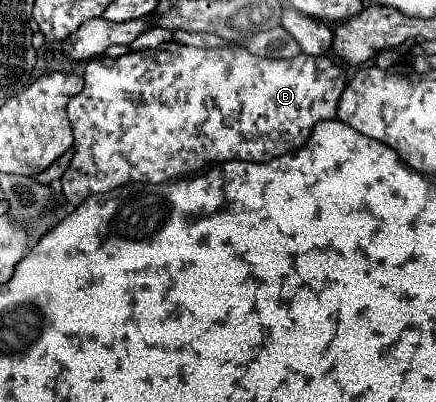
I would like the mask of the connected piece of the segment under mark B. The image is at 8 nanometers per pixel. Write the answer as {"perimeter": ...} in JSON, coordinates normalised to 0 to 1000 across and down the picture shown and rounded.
{"perimeter":[[[390,102],[390,107],[376,107],[358,122],[307,127],[307,132],[289,132],[280,142],[266,142],[266,147],[216,142],[197,162],[193,221],[183,231],[174,231],[156,256],[156,296],[161,296],[165,331],[170,331],[170,391],[138,445],[147,485],[165,515],[179,515],[202,485],[243,480],[243,475],[257,475],[275,460],[307,455],[307,450],[372,455],[394,440],[454,425],[472,405],[486,405],[486,400],[528,400],[528,396],[587,400],[587,405],[624,400],[628,391],[642,391],[651,381],[688,371],[706,351],[716,321],[729,301],[771,296],[771,261],[775,261],[780,231],[789,231],[789,221],[794,221],[794,177],[784,167],[766,162],[761,147],[748,137],[706,142],[702,132],[688,132],[670,147],[610,147],[610,142],[587,142],[587,137],[569,132],[569,122],[555,122],[555,112],[518,112],[518,117],[495,117],[495,122],[450,122],[450,117],[427,117],[427,112]]]}

